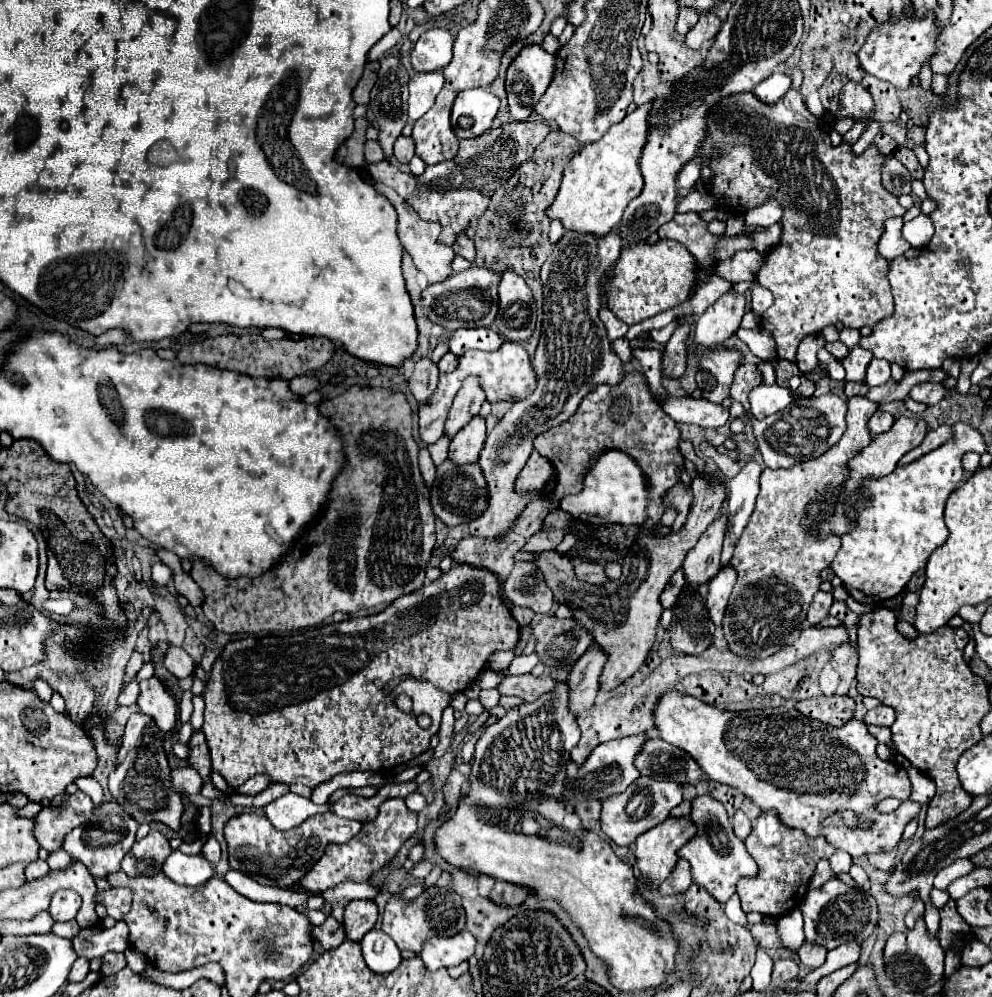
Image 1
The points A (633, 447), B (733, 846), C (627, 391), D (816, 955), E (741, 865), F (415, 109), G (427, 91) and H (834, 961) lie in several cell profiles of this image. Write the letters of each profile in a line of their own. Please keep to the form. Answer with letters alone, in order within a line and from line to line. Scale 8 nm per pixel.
A C
B E
D
F G
H

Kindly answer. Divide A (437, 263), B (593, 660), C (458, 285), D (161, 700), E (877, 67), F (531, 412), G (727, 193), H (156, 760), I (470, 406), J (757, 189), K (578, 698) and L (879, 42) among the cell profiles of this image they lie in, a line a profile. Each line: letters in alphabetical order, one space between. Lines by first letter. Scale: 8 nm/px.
A
B K
C
D
E L
F
G J
H
I

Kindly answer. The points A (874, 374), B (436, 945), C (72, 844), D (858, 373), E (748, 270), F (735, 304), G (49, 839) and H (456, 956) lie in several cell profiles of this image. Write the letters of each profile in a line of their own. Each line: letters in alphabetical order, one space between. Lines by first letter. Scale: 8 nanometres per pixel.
A
B H
C
D
E
F
G

